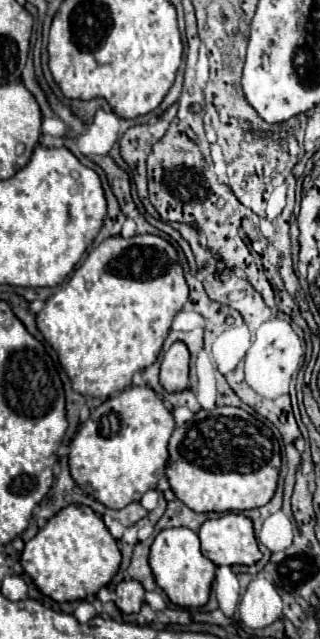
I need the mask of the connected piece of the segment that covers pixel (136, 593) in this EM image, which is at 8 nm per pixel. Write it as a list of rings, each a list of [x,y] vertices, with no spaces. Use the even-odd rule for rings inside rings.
[[[130,579],[130,581],[122,581],[118,587],[116,587],[116,607],[122,611],[122,613],[138,613],[142,603],[144,603],[144,587]]]

